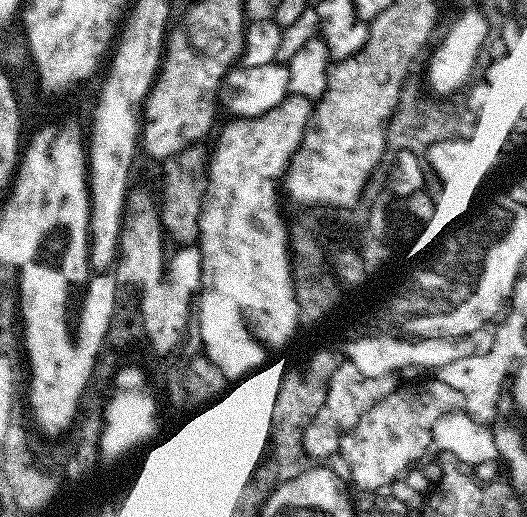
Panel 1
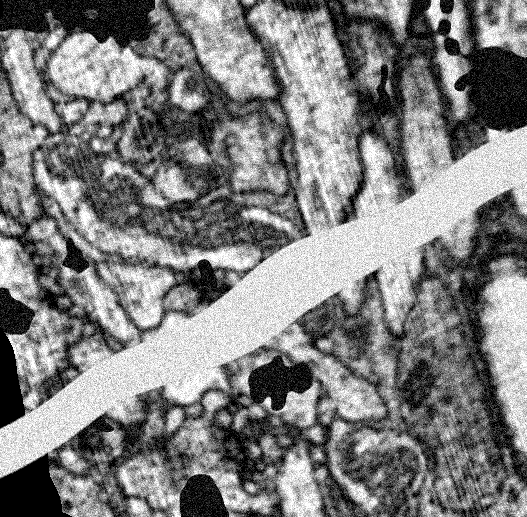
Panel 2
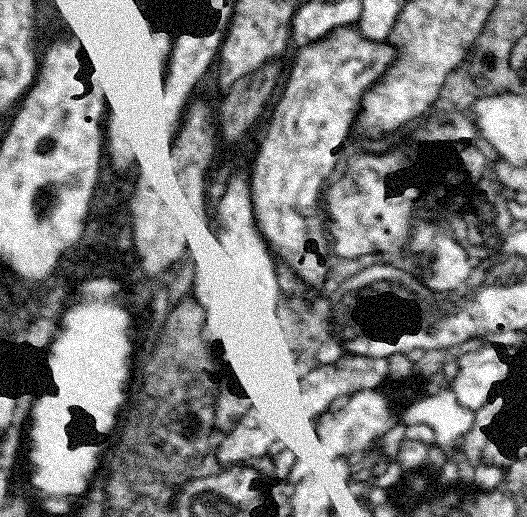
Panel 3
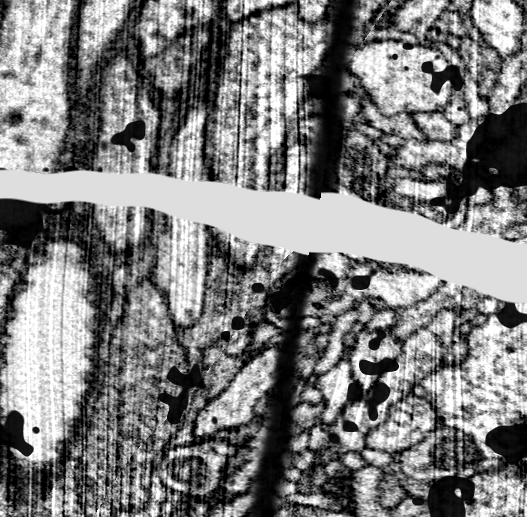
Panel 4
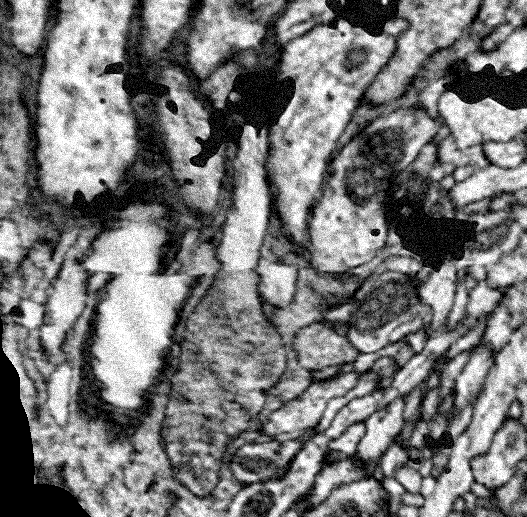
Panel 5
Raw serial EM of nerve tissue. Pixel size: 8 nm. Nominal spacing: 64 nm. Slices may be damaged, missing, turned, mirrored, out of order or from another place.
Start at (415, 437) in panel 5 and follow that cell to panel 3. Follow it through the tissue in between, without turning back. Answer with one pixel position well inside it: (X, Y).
(412, 454)

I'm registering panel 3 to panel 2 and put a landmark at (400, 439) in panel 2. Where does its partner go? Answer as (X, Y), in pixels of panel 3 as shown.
(209, 476)

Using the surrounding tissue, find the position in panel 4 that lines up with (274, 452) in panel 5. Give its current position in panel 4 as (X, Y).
(196, 458)

